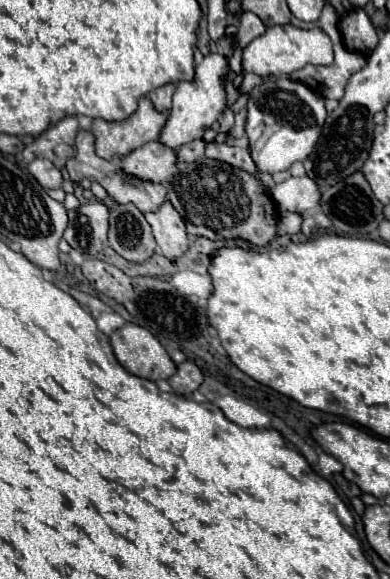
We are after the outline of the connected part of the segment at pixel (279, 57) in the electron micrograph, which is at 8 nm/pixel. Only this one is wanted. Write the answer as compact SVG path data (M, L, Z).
M293 24L267 28L261 36L251 40L243 50L243 70L257 76L269 76L269 74L281 76L281 74L291 74L307 64L329 66L331 62L333 62L333 48L329 36L321 28L303 30Z

